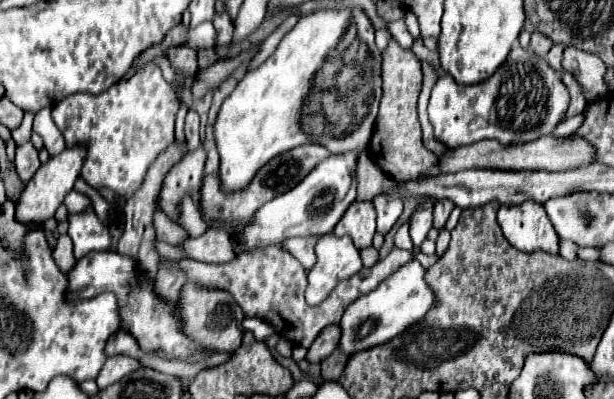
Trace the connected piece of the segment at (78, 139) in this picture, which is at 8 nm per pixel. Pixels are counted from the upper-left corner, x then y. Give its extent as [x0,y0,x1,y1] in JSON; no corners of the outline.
[51,63,179,197]

